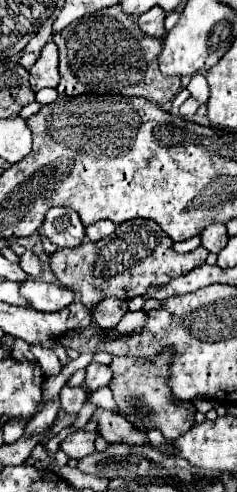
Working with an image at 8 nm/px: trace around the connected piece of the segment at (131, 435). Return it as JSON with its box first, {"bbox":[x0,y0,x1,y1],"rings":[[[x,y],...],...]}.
{"bbox":[93,410,151,446],"rings":[[[95,410],[93,420],[99,424],[99,434],[109,440],[109,442],[123,442],[123,444],[141,444],[141,446],[151,446],[147,436],[139,432],[129,420],[125,420],[121,414],[113,410]]]}

